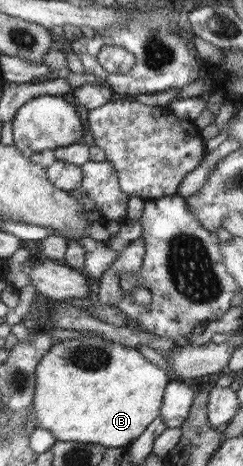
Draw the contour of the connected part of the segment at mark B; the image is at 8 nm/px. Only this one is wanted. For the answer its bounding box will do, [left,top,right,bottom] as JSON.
[32,336,169,448]

